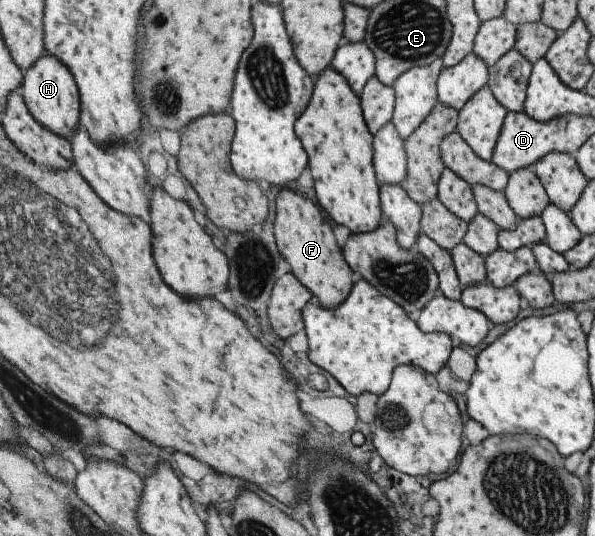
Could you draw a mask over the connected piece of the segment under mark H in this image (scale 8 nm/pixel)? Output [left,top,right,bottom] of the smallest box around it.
[20,54,79,139]

